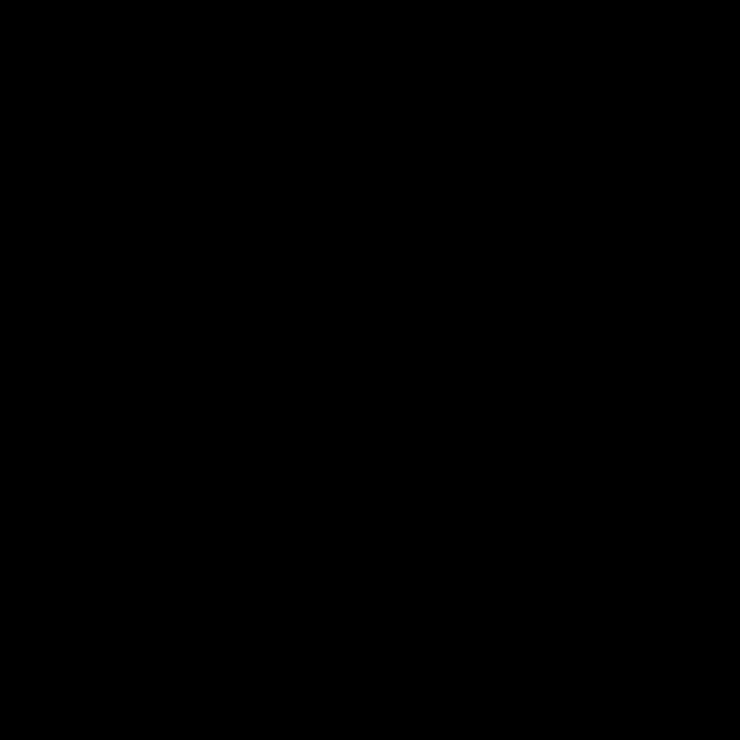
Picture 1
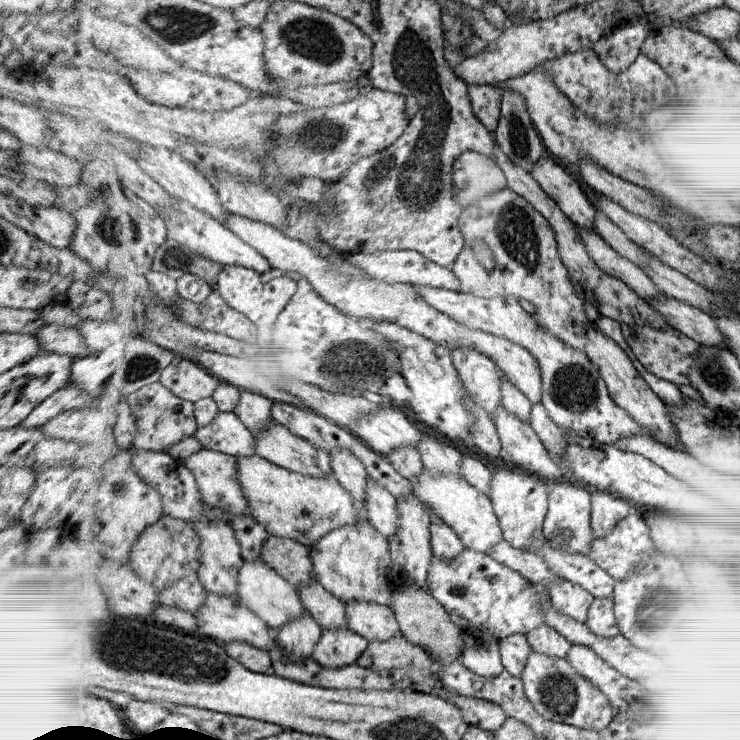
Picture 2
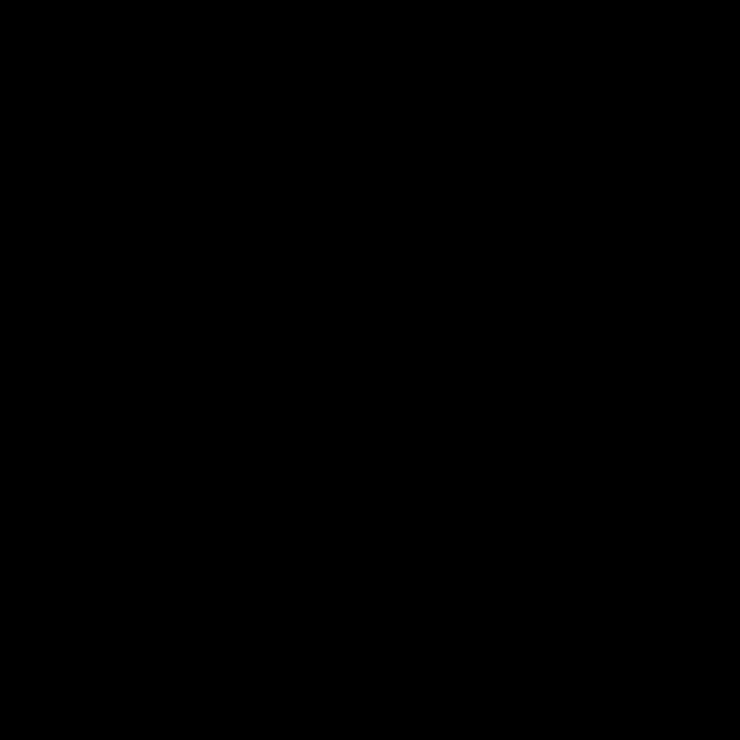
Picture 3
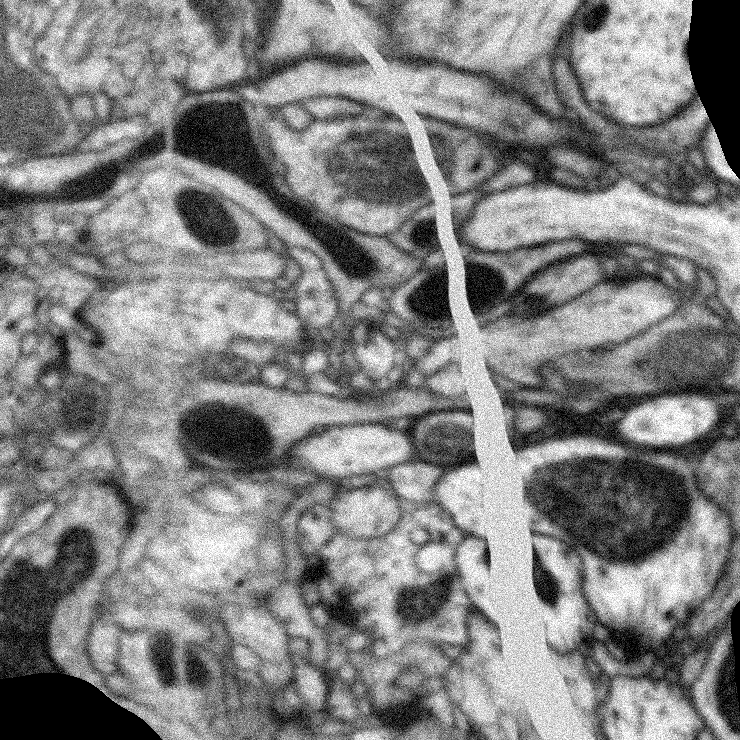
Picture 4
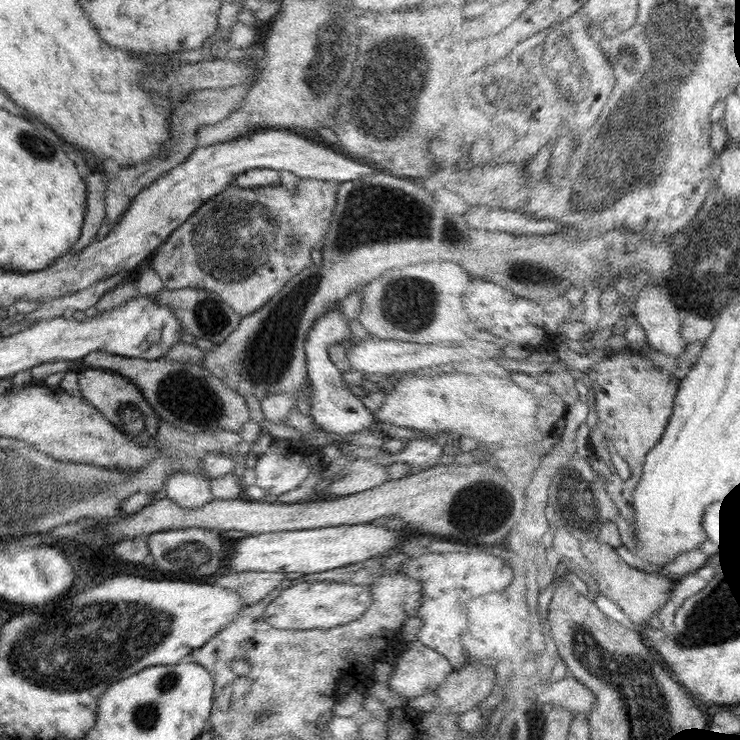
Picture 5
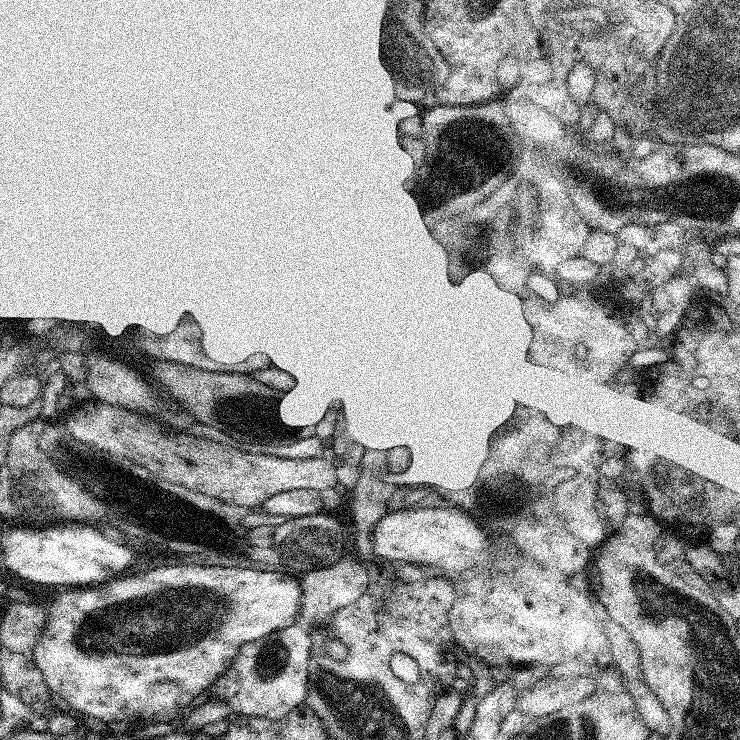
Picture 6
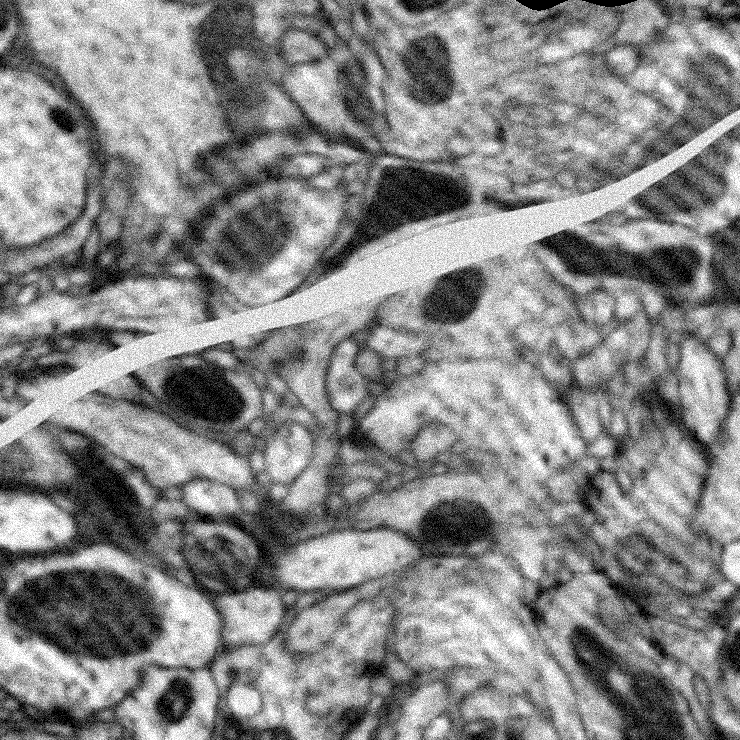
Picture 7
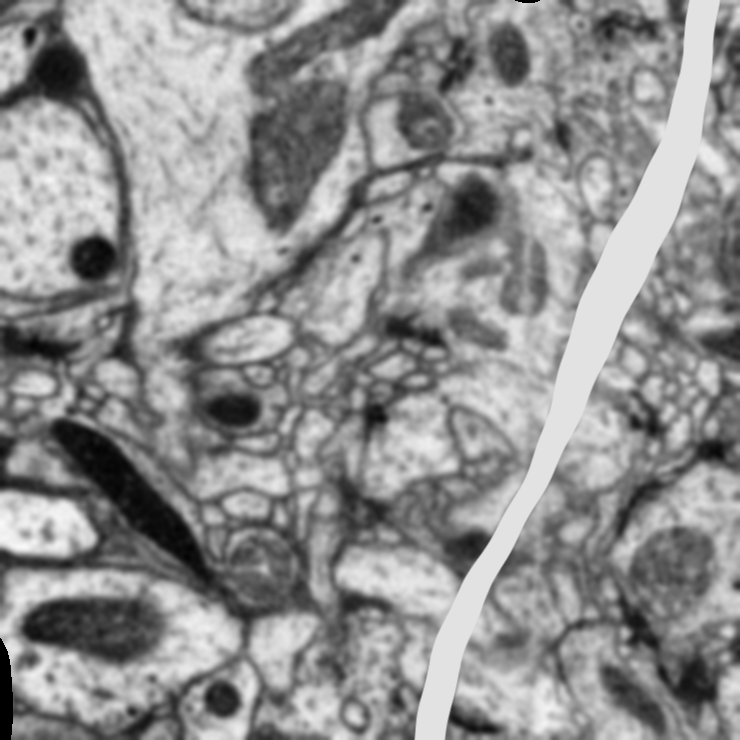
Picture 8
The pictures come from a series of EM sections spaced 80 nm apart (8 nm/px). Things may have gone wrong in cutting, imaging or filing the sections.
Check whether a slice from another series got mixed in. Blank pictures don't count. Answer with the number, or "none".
2

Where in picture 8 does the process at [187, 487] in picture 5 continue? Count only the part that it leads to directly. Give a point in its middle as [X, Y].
[247, 506]

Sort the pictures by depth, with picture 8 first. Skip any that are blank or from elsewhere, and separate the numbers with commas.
8, 6, 7, 4, 5

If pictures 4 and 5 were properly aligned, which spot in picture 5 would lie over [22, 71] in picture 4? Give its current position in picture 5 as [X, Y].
[635, 94]

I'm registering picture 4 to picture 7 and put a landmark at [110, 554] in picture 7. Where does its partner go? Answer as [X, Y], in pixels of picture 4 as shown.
[590, 442]

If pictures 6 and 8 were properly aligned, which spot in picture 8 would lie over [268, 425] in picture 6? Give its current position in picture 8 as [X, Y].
[234, 415]

